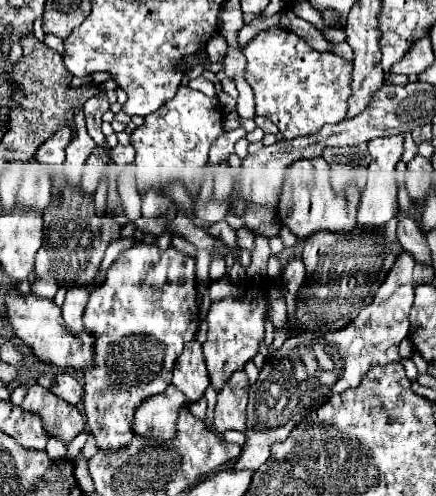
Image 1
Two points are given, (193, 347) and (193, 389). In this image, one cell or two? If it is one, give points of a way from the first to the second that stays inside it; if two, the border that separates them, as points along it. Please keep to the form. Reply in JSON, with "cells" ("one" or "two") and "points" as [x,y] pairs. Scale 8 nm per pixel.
{"cells":"one","points":[[192,368],[189,377]]}

